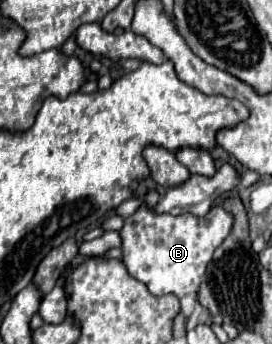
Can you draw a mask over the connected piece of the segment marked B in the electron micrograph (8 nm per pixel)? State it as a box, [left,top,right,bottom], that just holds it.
[121,205,233,299]

